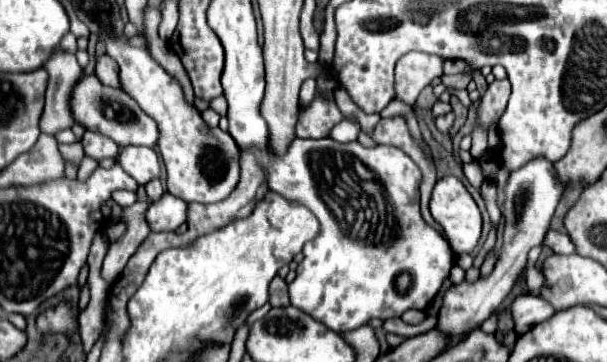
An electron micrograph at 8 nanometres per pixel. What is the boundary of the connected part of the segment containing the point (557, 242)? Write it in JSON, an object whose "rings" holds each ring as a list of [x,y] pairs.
{"rings":[[[548,230],[546,236],[544,236],[544,244],[550,246],[556,254],[574,254],[574,244],[570,240],[568,234],[560,234],[560,232],[554,232],[554,230]]]}

